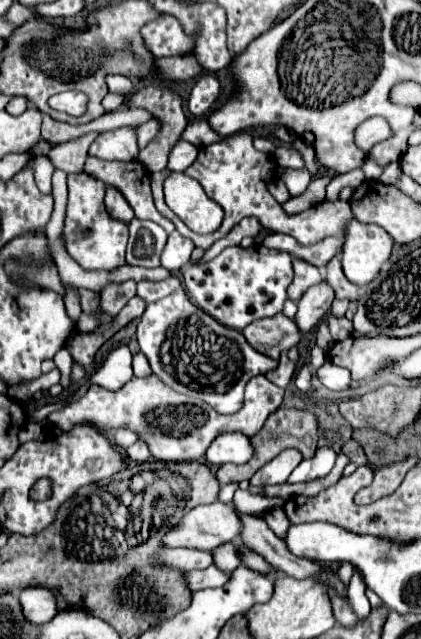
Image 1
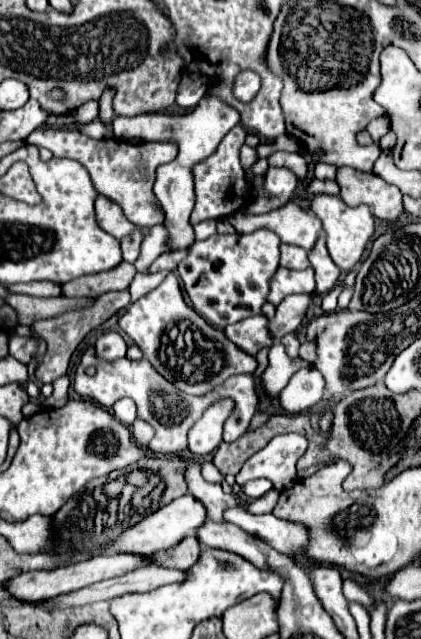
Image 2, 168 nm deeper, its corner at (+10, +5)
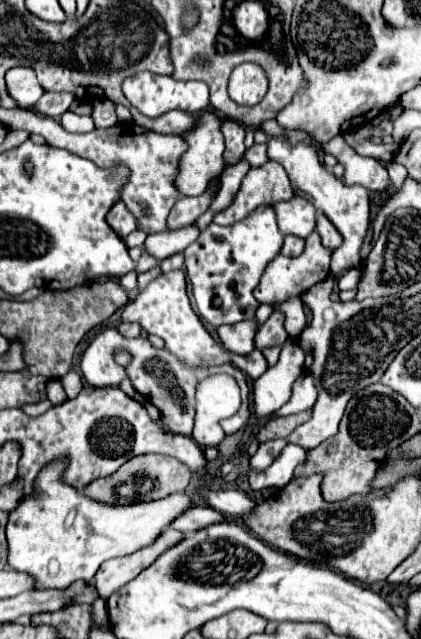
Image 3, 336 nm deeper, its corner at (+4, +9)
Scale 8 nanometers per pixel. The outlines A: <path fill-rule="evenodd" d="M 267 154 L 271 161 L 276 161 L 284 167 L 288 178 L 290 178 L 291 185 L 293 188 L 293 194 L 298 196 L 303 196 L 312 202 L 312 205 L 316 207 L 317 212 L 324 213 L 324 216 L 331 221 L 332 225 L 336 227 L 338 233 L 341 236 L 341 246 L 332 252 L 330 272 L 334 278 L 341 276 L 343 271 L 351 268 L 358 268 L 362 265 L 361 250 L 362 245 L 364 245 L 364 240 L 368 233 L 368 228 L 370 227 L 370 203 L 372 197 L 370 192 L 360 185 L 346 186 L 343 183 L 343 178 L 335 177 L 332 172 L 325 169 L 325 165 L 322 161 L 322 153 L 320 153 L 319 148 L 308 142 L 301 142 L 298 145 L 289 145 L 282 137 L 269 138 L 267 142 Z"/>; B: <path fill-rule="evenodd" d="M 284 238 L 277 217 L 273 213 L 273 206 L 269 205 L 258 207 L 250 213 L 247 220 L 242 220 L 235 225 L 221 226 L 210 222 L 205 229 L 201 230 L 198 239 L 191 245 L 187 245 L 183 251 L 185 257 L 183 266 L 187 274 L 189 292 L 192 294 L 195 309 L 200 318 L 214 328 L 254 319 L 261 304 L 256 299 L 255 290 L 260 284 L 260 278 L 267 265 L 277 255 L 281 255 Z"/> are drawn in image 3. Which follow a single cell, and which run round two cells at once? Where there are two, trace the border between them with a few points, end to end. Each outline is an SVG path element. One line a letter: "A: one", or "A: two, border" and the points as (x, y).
A: one
B: one

